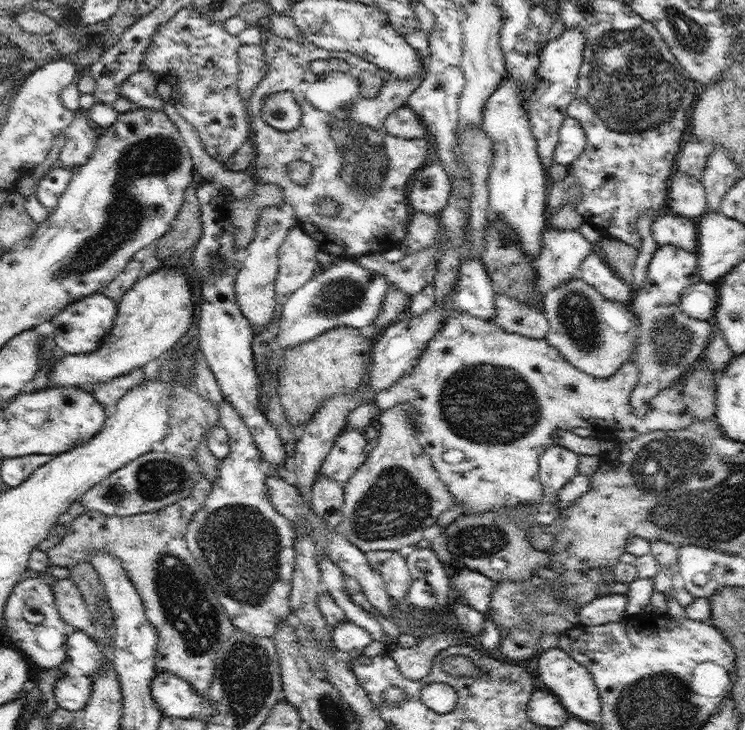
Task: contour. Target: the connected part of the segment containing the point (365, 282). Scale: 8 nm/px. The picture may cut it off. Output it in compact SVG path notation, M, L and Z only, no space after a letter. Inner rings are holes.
M340 258L338 263L320 270L305 286L289 295L284 304L278 331L278 356L281 358L290 346L314 340L326 330L334 330L338 326L369 329L382 311L384 295L391 288L382 276L365 270L355 259Z

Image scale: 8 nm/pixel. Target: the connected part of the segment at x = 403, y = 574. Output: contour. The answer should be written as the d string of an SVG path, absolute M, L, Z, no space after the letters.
M372 550L365 555L371 567L380 572L391 598L395 602L407 600L412 577L406 557L396 550Z

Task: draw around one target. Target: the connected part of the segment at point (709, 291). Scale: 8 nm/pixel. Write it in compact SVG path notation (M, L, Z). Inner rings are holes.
M700 281L681 292L680 308L694 320L713 321L718 295L718 287L715 284Z

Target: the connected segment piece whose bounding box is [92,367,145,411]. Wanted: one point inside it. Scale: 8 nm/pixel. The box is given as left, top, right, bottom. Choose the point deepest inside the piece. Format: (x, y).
(107, 393)

